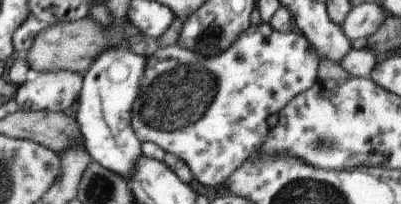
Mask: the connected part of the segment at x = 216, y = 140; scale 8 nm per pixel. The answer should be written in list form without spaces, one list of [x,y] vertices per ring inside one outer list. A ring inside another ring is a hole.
[[[269,23],[250,24],[225,53],[205,57],[176,43],[152,49],[141,79],[141,95],[133,103],[132,127],[140,142],[153,142],[166,153],[183,159],[194,178],[207,187],[224,185],[269,133],[269,116],[279,113],[293,97],[309,89],[317,77],[319,55],[303,34],[279,33]]]

